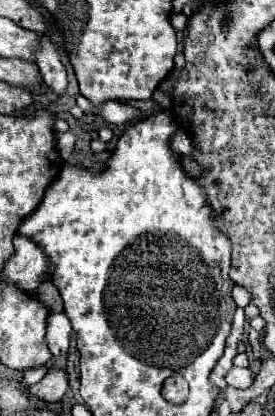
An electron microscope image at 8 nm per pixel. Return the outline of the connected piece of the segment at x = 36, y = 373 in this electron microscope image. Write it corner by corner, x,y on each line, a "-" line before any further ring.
46,366
26,370
26,372
24,372
24,384
26,384
26,386
34,386
34,384
38,384
38,382
44,378
44,374
47,372
48,368
46,368

